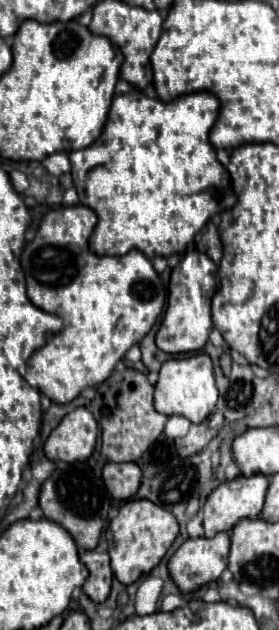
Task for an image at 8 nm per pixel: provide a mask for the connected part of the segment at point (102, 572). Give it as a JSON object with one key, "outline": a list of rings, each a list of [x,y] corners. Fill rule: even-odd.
{"outline":[[[92,549],[92,551],[84,551],[80,555],[80,561],[88,567],[90,575],[84,583],[84,591],[86,595],[96,601],[102,603],[108,595],[110,595],[110,585],[112,585],[112,567],[110,567],[110,555],[104,549]]]}

